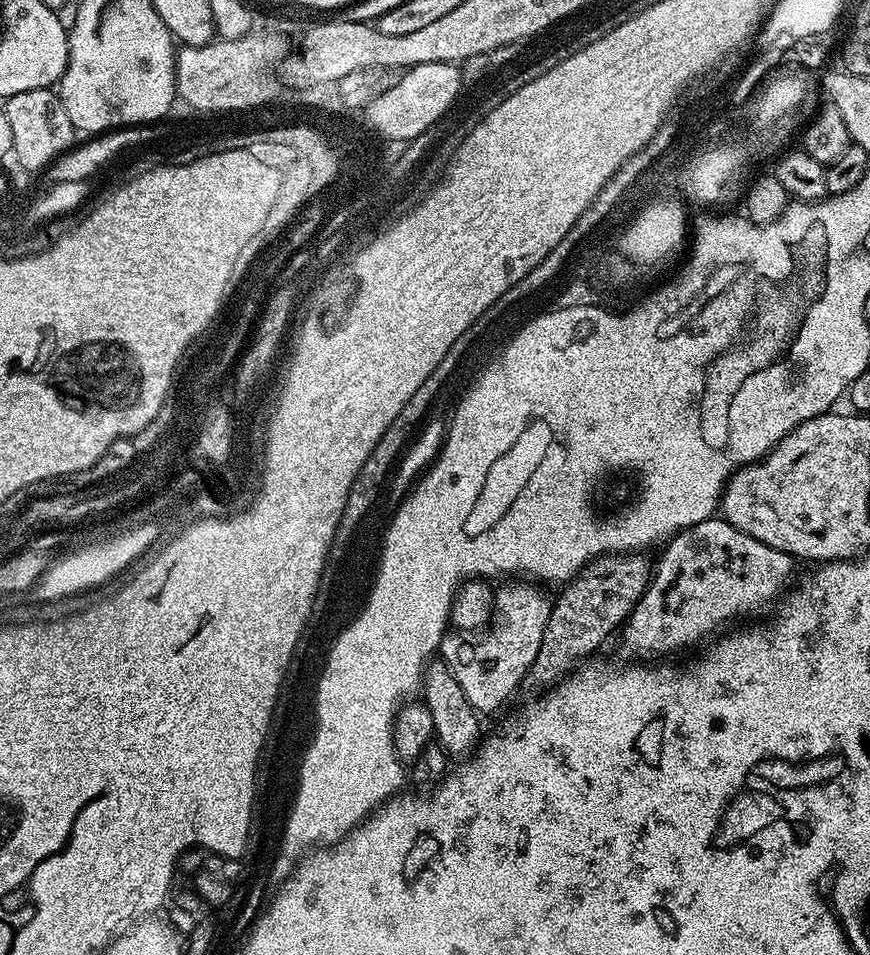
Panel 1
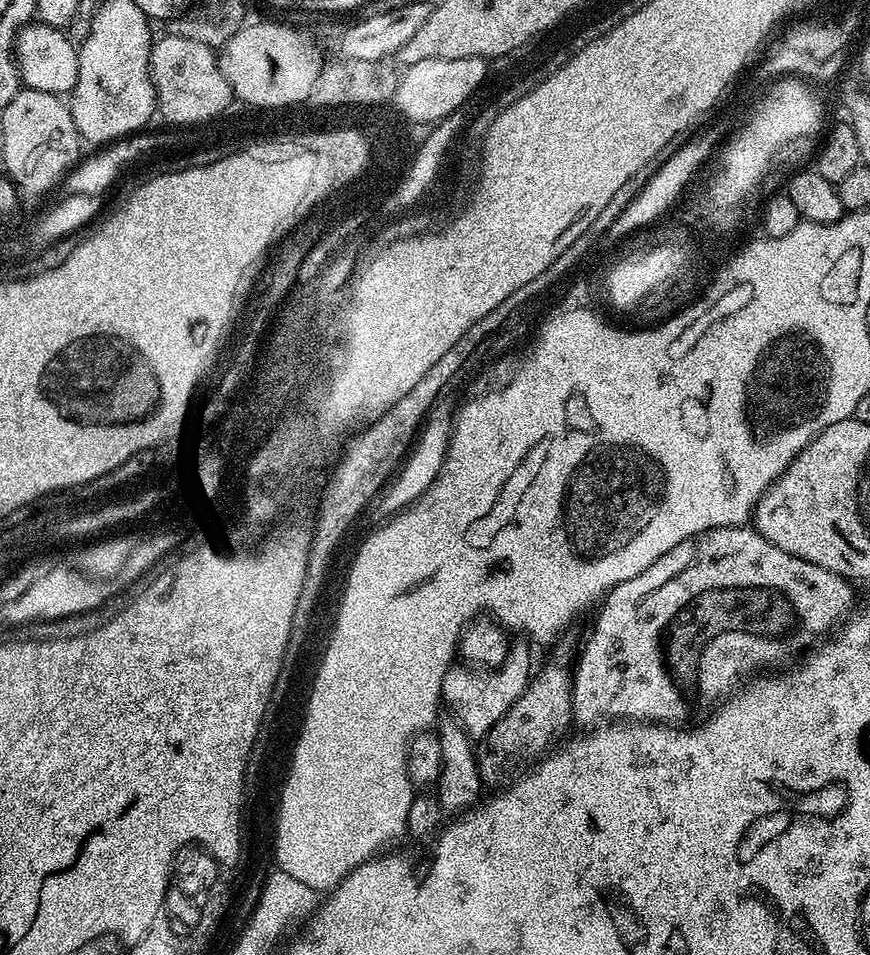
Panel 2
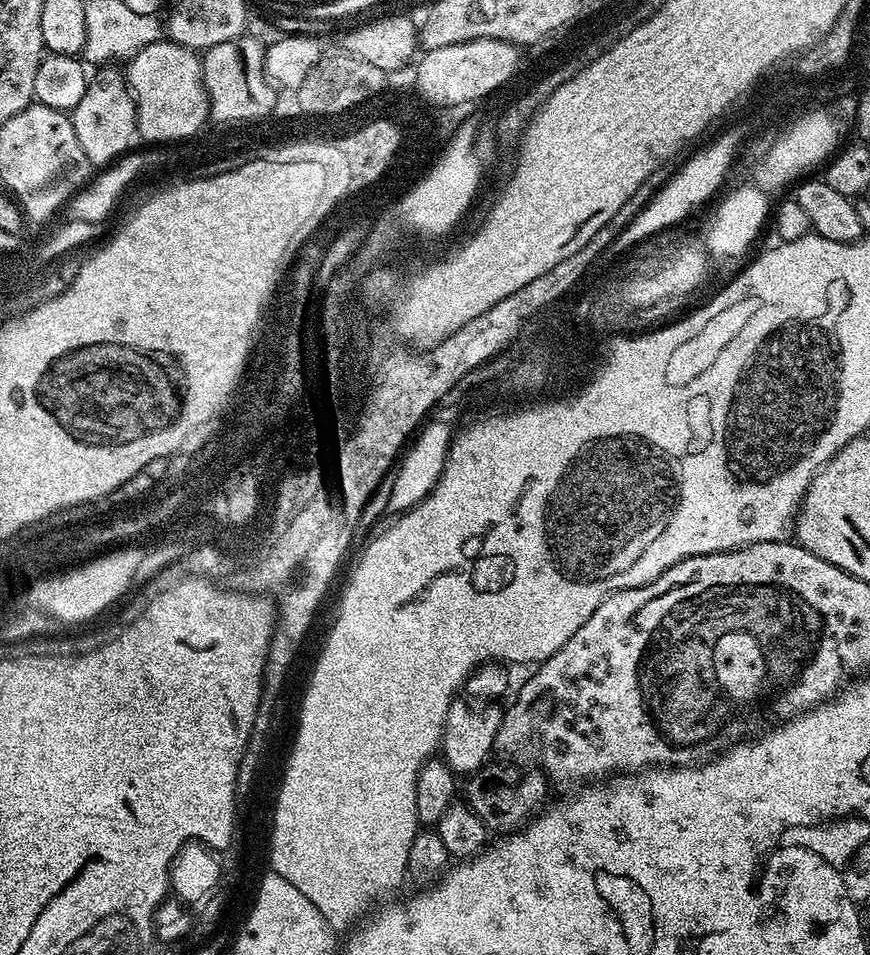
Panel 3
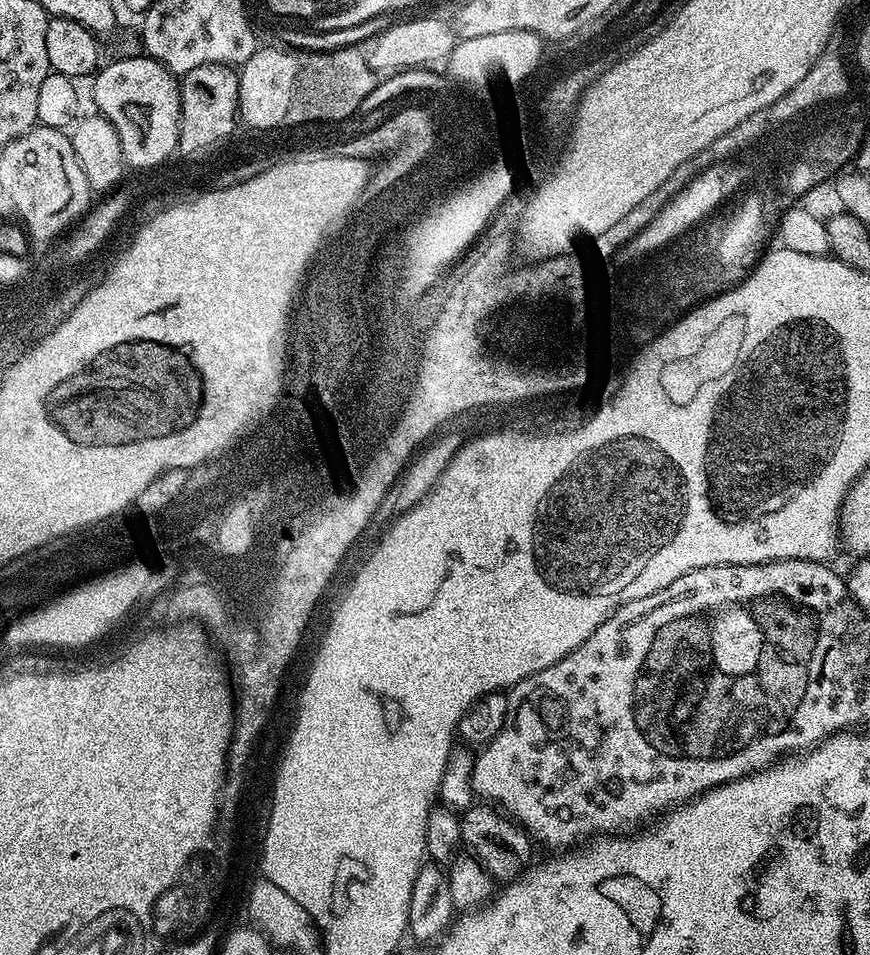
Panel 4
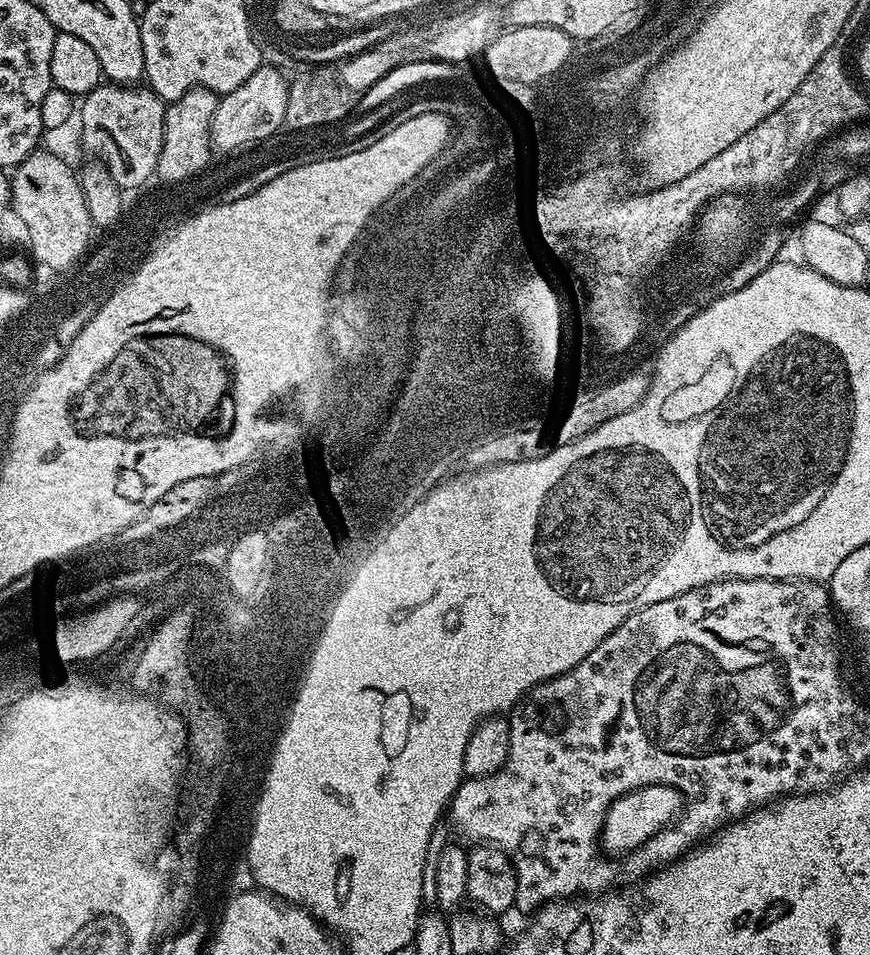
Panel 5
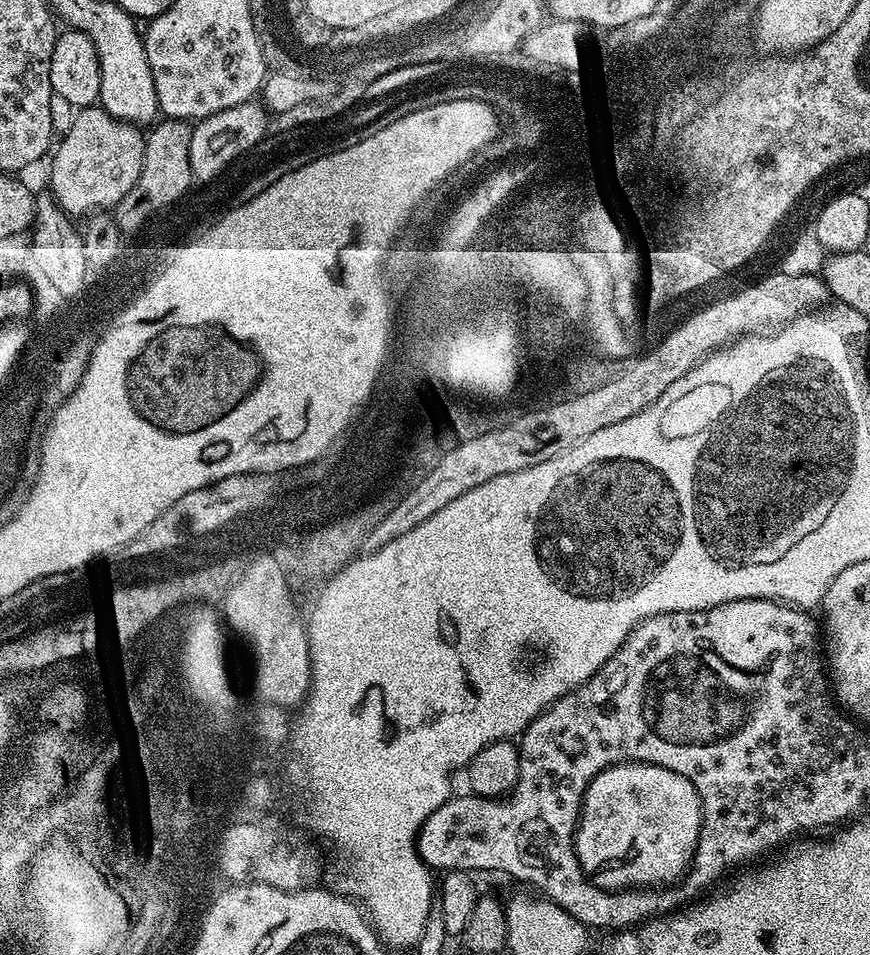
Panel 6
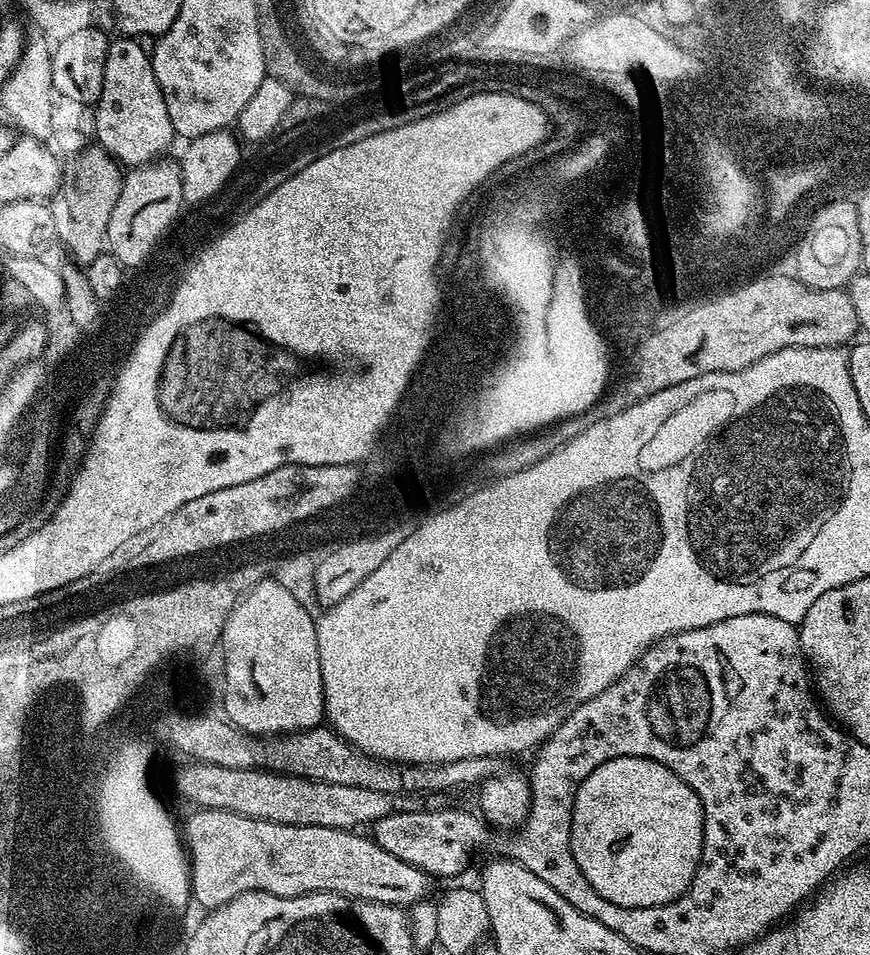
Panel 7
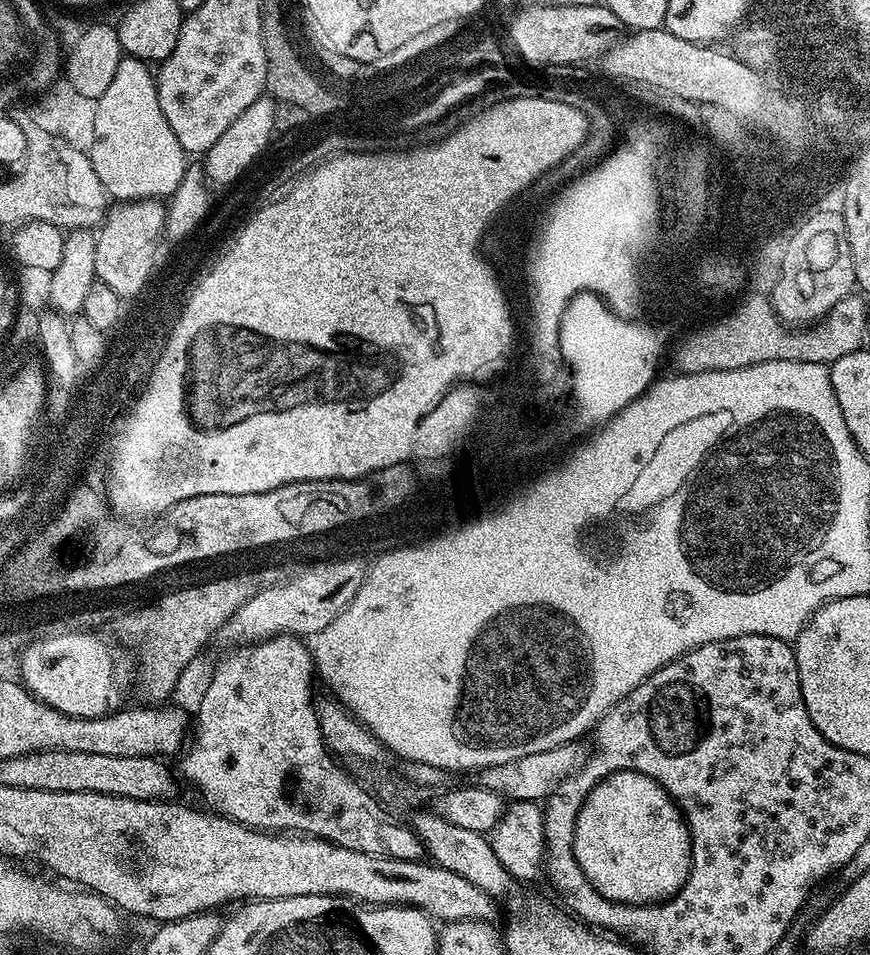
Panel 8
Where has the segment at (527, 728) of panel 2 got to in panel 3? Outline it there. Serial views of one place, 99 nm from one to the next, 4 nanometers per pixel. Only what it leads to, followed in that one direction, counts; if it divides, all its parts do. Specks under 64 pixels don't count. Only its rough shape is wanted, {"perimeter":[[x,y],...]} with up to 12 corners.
{"perimeter":[[489,762],[466,803],[489,833],[523,828],[550,784],[538,770]]}

